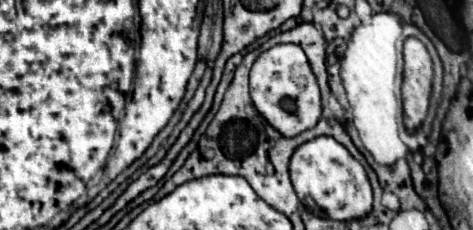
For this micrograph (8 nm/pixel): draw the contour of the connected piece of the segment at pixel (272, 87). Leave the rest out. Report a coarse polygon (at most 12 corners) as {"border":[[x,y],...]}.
{"border":[[278,44],[256,58],[250,96],[266,118],[292,98],[320,106],[304,50]]}

